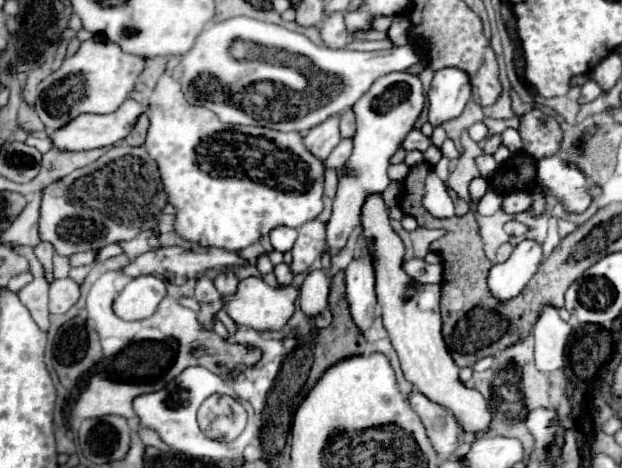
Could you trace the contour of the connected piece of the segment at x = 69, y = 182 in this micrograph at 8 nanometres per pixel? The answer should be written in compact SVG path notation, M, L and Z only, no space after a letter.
M115 146L105 156L77 168L69 176L49 184L43 190L43 204L41 204L41 218L39 218L39 236L45 242L51 242L61 256L71 256L75 252L85 250L99 250L113 242L123 242L135 238L143 230L155 232L155 218L159 216L161 208L167 204L161 178L157 172L157 164L145 152L143 146Z

